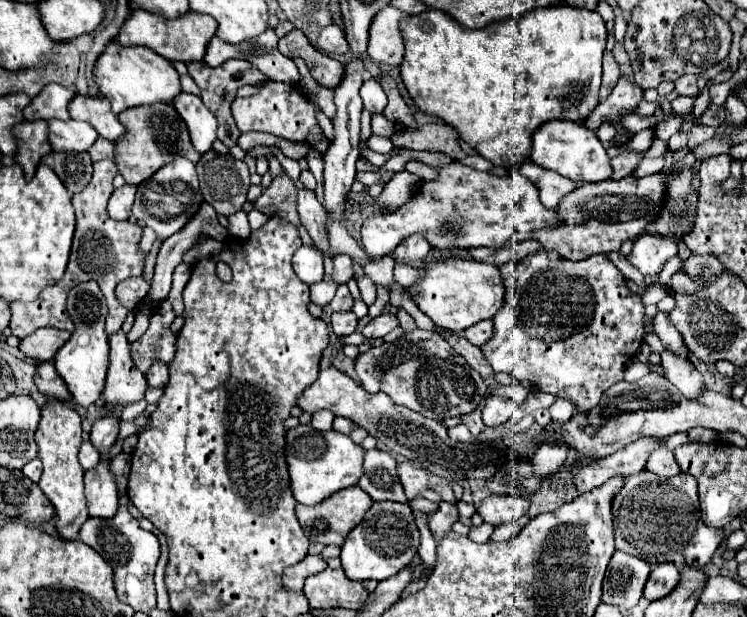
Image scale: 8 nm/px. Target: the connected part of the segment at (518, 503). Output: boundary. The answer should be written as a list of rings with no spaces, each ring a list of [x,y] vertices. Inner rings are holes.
[[[490,495],[476,509],[476,513],[494,527],[508,521],[518,521],[526,511],[528,511],[528,499],[510,495]]]

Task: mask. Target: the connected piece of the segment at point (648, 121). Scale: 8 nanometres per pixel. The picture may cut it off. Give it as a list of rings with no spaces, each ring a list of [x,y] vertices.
[[[656,111],[652,117],[630,117],[630,119],[624,119],[622,121],[622,125],[628,129],[628,131],[632,131],[632,133],[638,133],[638,131],[642,131],[642,129],[646,129],[648,125],[656,125],[658,121],[662,121],[662,111]]]

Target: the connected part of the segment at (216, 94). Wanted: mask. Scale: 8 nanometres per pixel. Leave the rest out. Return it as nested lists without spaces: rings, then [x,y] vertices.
[[[232,59],[232,61],[226,61],[224,65],[212,69],[204,63],[188,63],[188,71],[190,71],[190,77],[196,81],[196,85],[200,87],[202,91],[202,101],[204,105],[216,115],[218,119],[218,139],[226,145],[226,147],[234,147],[236,145],[236,139],[240,137],[240,131],[234,123],[234,117],[230,113],[230,105],[234,99],[230,99],[230,95],[236,93],[238,87],[242,85],[258,85],[258,83],[264,83],[266,77],[246,59]]]

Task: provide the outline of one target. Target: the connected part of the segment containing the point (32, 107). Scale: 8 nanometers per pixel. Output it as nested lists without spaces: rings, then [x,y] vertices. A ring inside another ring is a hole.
[[[48,83],[26,107],[24,117],[26,121],[36,121],[36,119],[60,119],[66,121],[70,119],[68,115],[68,103],[76,97],[78,93],[72,89],[66,89],[56,83]]]

